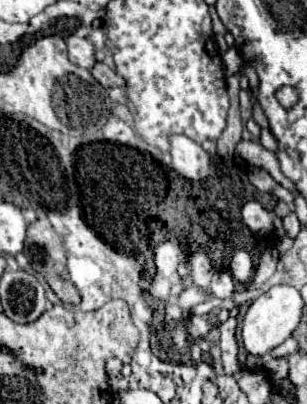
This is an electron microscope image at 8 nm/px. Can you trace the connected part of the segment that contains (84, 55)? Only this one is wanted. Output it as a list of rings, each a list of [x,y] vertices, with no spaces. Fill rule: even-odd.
[[[71,35],[67,39],[67,47],[69,47],[71,63],[85,67],[85,69],[91,69],[95,65],[95,49],[93,49],[93,43],[89,39]]]

